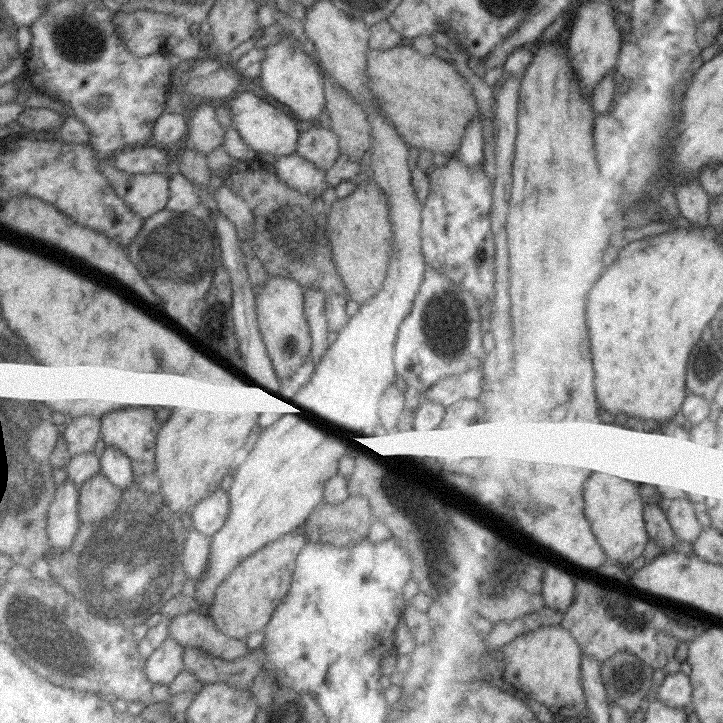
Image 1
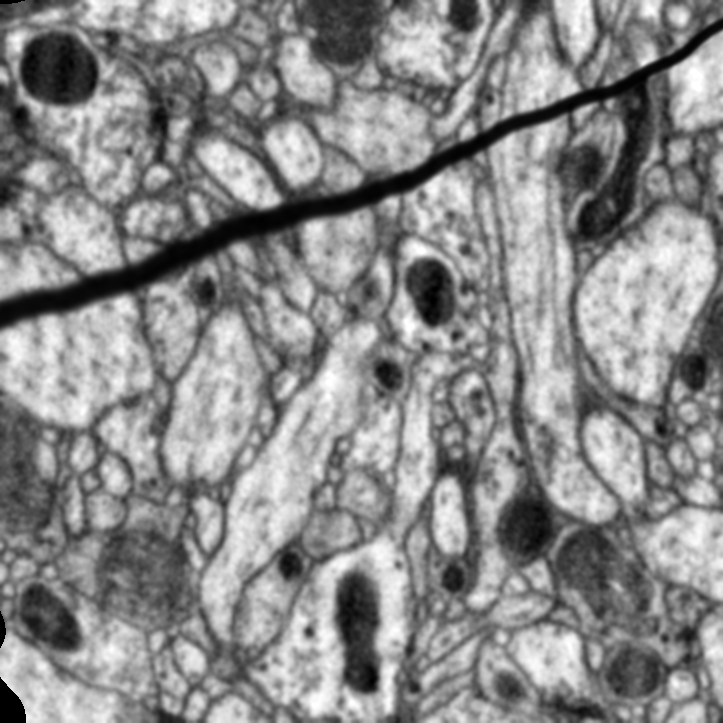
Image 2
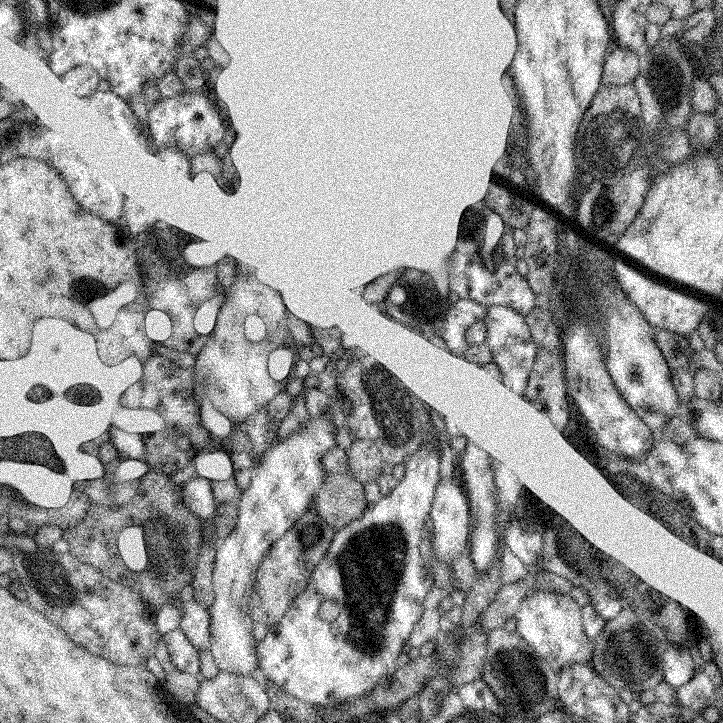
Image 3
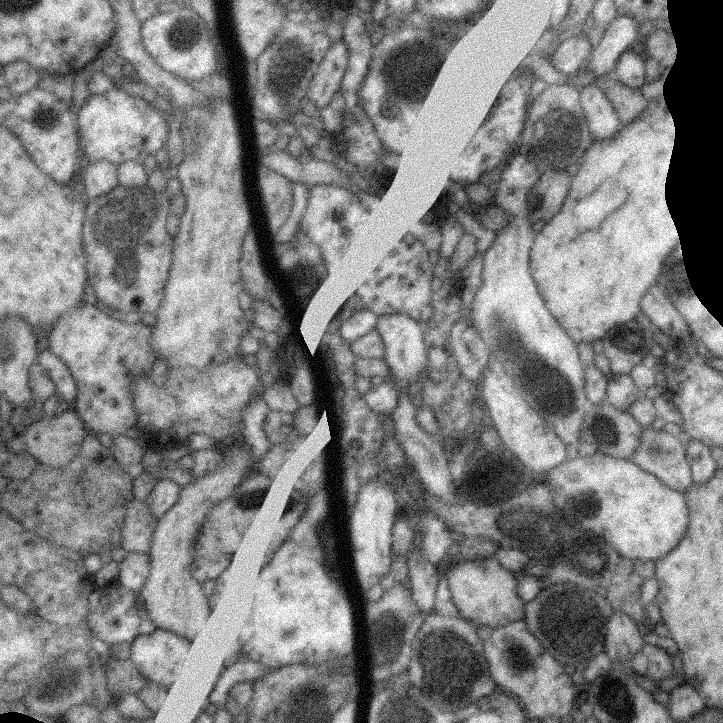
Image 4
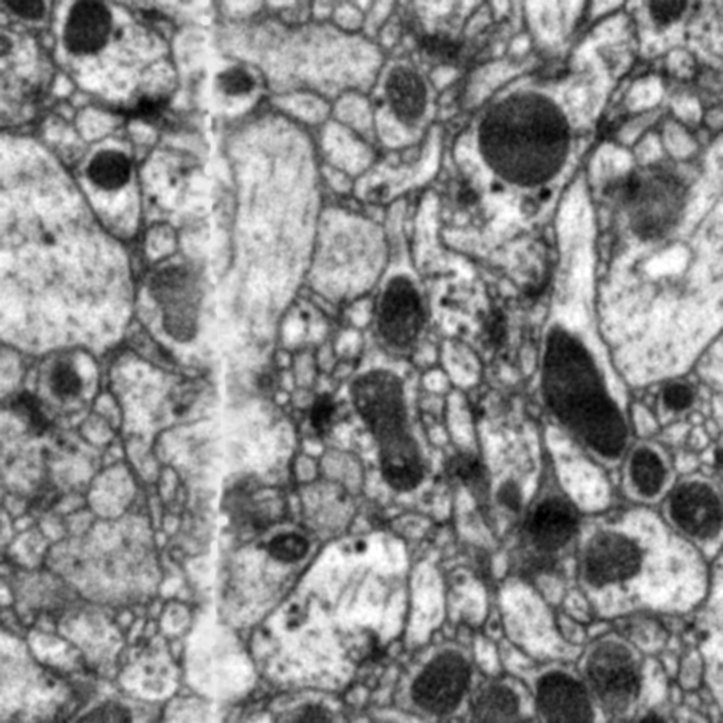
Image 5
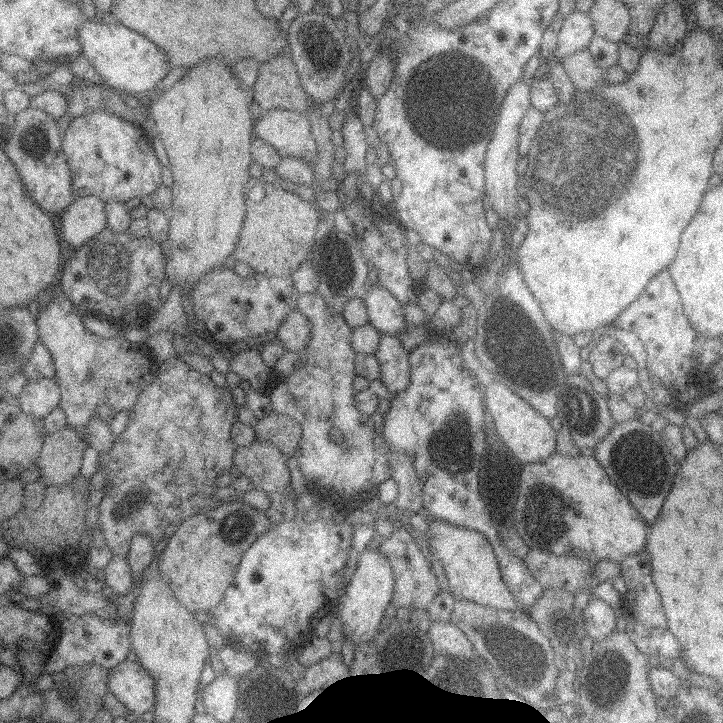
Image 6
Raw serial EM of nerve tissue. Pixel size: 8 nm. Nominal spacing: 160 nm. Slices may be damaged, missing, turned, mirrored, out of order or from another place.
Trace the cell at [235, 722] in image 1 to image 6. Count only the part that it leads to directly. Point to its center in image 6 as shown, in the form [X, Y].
[128, 681]

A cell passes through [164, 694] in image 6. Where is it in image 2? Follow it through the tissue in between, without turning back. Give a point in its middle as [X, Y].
[270, 505]

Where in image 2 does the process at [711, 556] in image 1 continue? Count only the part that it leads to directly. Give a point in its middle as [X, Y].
[697, 491]

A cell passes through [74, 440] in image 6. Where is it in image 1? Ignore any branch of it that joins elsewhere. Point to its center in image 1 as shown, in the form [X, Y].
[98, 501]

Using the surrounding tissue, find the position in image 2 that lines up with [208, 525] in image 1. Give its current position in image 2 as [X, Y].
[211, 538]

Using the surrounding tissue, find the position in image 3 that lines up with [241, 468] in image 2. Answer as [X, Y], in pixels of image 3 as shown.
[263, 434]

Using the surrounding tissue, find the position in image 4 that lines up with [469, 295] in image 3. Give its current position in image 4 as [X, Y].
[372, 309]

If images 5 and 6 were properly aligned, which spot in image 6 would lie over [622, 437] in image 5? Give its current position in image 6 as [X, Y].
[560, 390]

